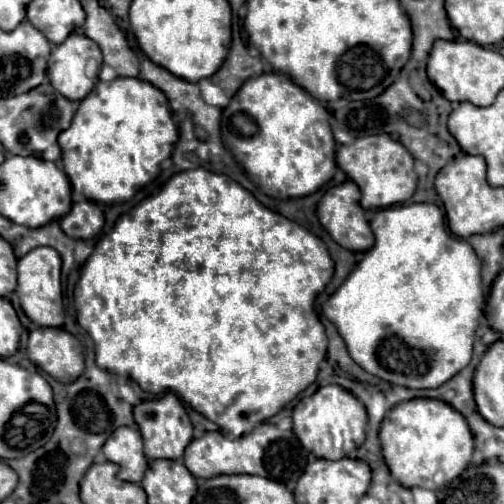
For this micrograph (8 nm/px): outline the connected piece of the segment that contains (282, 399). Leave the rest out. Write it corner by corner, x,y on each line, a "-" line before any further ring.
203,167
173,175
167,185
154,195
144,198
129,213
119,217
115,229
96,244
93,255
85,261
81,277
75,285
75,309
79,325
93,337
97,365
109,373
127,375
147,393
171,391
209,421
217,423
233,437
253,431
261,421
277,415
291,399
295,399
317,377
319,363
327,353
325,327
315,311
315,299
333,277
333,259
325,243
295,221
261,205
247,189
227,175
217,175

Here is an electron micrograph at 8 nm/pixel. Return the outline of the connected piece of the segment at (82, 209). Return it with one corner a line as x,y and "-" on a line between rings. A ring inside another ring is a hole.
91,201
75,203
73,209
59,221
61,229
73,239
91,239
95,237
105,223
103,209

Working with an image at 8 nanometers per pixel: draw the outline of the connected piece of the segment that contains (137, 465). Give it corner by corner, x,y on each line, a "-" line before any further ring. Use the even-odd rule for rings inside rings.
119,427
117,431
113,431
103,447
103,453
109,461
121,467
117,473
119,479
141,483
147,471
147,457
143,455
143,439
137,429

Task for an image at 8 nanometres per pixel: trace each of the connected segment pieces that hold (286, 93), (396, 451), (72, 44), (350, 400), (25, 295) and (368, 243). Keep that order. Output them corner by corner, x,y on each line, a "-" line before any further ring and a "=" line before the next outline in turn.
263,73
247,79
223,109
221,133
227,149
245,167
249,177
265,195
275,199
311,195
337,169
327,109
283,73
=
411,399
395,405
381,423
379,439
393,479
409,489
445,487
465,471
475,449
473,433
465,417
439,399
=
71,33
49,57
51,85
67,99
81,101
95,85
95,79
85,75
85,65
93,57
101,57
97,43
81,33
=
325,385
311,397
303,397
293,409
293,433
301,445
321,459
343,459
365,441
367,411
363,403
341,385
=
37,247
19,259
19,285
17,295
23,313
41,327
63,325
63,299
61,299
61,257
51,247
=
345,181
337,187
331,187
317,205
317,217
321,225
329,231
335,243
349,251
367,251
369,247
373,247
373,233
369,221
365,219
365,209
359,205
359,199
361,199
359,187
353,181

